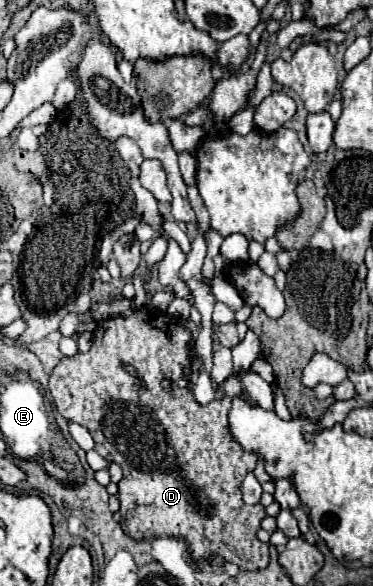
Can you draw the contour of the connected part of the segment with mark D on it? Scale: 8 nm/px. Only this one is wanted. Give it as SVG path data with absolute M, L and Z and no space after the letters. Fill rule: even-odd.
M136 310L132 316L116 316L116 318L108 318L104 322L98 324L98 328L94 330L94 342L92 342L92 348L86 352L86 354L76 354L74 358L62 358L54 372L50 374L50 382L48 382L48 388L50 388L50 394L54 398L54 404L56 404L56 410L66 418L66 420L72 420L72 422L78 422L82 426L88 428L88 432L92 434L96 446L94 450L104 456L106 460L110 462L116 462L124 476L122 480L118 482L118 500L120 500L120 514L122 514L122 530L134 538L134 540L150 540L150 538L166 538L166 536L172 536L172 538L182 538L188 546L188 552L192 556L192 560L200 562L210 562L210 556L216 554L220 560L224 562L234 562L240 570L260 570L260 568L266 568L268 566L268 544L262 544L258 538L256 538L256 532L258 532L258 526L260 526L260 520L266 516L264 512L264 506L262 504L256 504L256 506L246 506L244 500L242 500L242 492L240 492L240 484L244 480L244 476L248 472L254 470L256 462L258 462L258 456L254 456L252 452L242 452L242 448L238 448L238 444L234 444L232 436L230 436L230 430L228 430L228 410L230 410L230 400L234 396L238 396L238 392L244 392L242 390L242 382L236 378L236 376L230 376L226 382L224 382L224 392L226 396L222 400L212 400L208 406L200 406L196 400L194 400L194 394L190 392L190 386L188 388L178 388L176 386L176 396L170 396L168 390L162 388L162 380L164 378L170 378L172 382L176 382L176 378L182 376L182 366L186 366L190 360L188 360L188 344L192 342L190 338L190 332L184 328L184 322L182 320L176 320L176 318L170 318L168 314L162 314L158 310ZM122 362L128 362L128 364L134 364L138 376L142 378L144 382L144 390L138 390L136 384L134 384L134 376L130 376L120 364Z

